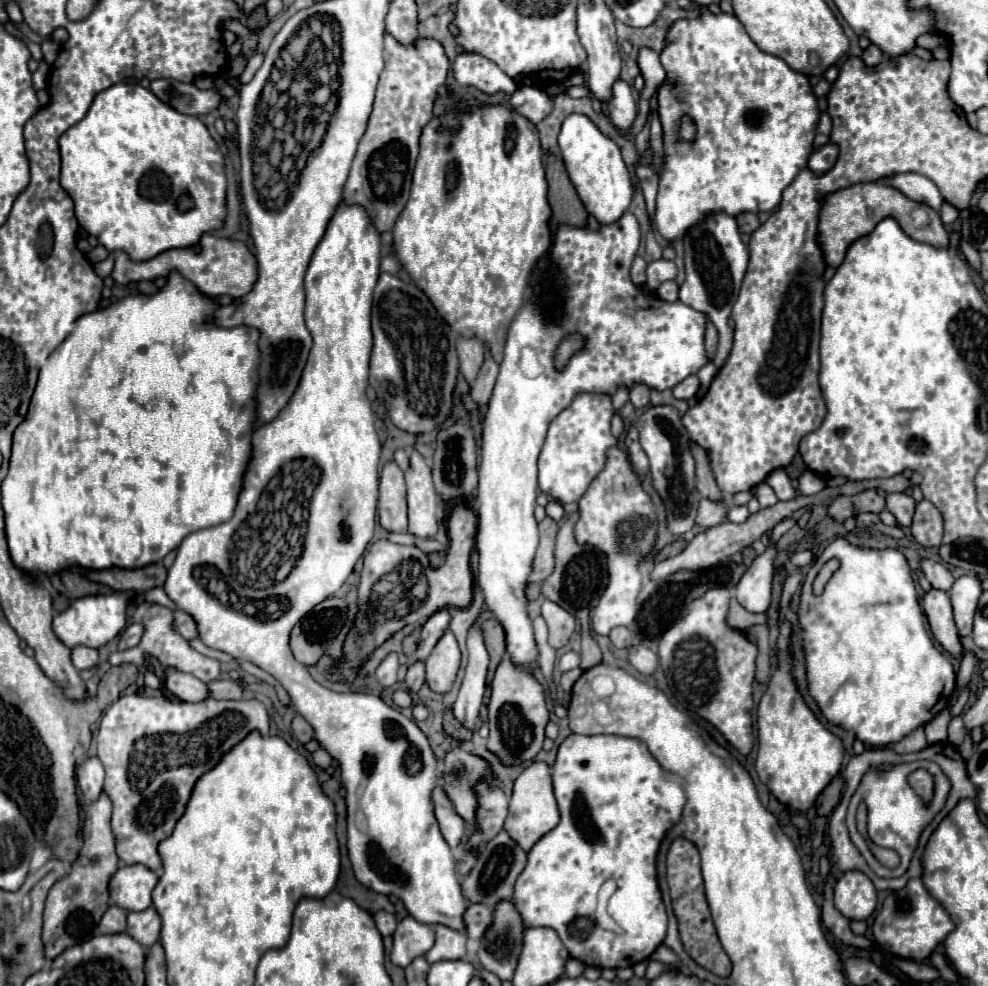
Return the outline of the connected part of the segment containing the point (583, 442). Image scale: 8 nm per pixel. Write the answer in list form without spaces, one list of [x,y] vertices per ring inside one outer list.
[[[579,394],[551,424],[539,454],[539,490],[557,502],[577,502],[589,482],[601,472],[605,452],[617,444],[611,434],[611,398],[597,394]]]

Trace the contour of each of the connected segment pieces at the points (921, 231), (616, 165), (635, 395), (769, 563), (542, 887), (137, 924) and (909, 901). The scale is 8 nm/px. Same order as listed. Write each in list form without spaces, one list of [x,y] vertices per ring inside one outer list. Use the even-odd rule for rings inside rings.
[[[885,182],[855,184],[855,186],[849,186],[849,188],[843,188],[843,190],[829,194],[823,202],[821,212],[819,212],[819,242],[821,242],[821,248],[825,252],[827,264],[837,268],[845,260],[849,246],[855,240],[871,234],[873,228],[885,218],[895,218],[899,222],[901,230],[917,242],[925,242],[925,244],[931,244],[935,248],[949,248],[949,234],[947,234],[947,230],[945,230],[945,226],[943,226],[943,222],[935,210],[925,206],[925,210],[931,218],[931,222],[925,228],[915,228],[911,224],[911,210],[917,206],[921,206],[921,204],[909,200],[905,194],[901,194],[897,188],[893,188],[891,184],[885,184]]]
[[[569,114],[559,132],[559,150],[585,210],[593,214],[599,224],[613,224],[619,220],[633,198],[629,170],[621,158],[619,146],[585,114]]]
[[[643,384],[635,386],[635,388],[629,392],[629,402],[631,402],[637,410],[645,408],[645,406],[649,404],[649,388],[643,386]]]
[[[773,546],[757,556],[751,568],[743,574],[735,586],[735,598],[747,612],[765,612],[771,602],[771,580],[773,580]]]
[[[571,734],[563,740],[553,766],[553,786],[555,798],[561,812],[561,822],[547,832],[529,852],[529,864],[521,872],[515,884],[513,904],[523,918],[525,926],[549,926],[553,928],[571,958],[583,962],[585,966],[597,968],[625,968],[649,958],[655,948],[663,942],[667,930],[667,914],[661,900],[659,886],[641,894],[641,876],[651,874],[655,868],[655,856],[659,842],[665,832],[681,818],[685,804],[683,784],[667,778],[667,774],[641,740],[623,736],[579,736]],[[615,880],[617,894],[611,898],[611,916],[623,928],[623,934],[603,930],[595,924],[595,904],[597,892],[603,882]]]
[[[147,908],[143,912],[129,912],[127,916],[127,934],[135,938],[145,948],[151,948],[159,942],[161,932],[161,918],[157,916],[155,908]]]
[[[913,878],[907,882],[905,888],[889,894],[883,902],[881,912],[875,916],[873,922],[873,938],[875,942],[895,956],[907,960],[925,960],[939,942],[955,928],[945,908],[927,892],[921,878]]]

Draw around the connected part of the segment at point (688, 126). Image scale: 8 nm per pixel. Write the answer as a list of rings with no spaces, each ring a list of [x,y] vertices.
[[[689,116],[681,118],[681,128],[679,128],[677,136],[681,136],[681,140],[693,140],[693,136],[697,136],[695,124],[693,124],[693,120],[689,120]]]

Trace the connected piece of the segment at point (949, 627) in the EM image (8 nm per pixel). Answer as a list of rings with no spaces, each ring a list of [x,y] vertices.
[[[931,588],[929,592],[925,592],[923,600],[921,600],[923,612],[929,620],[931,632],[935,636],[935,640],[951,654],[959,656],[961,654],[961,644],[959,644],[959,634],[953,622],[953,614],[951,614],[951,602],[949,602],[949,594],[941,592],[937,588]]]

